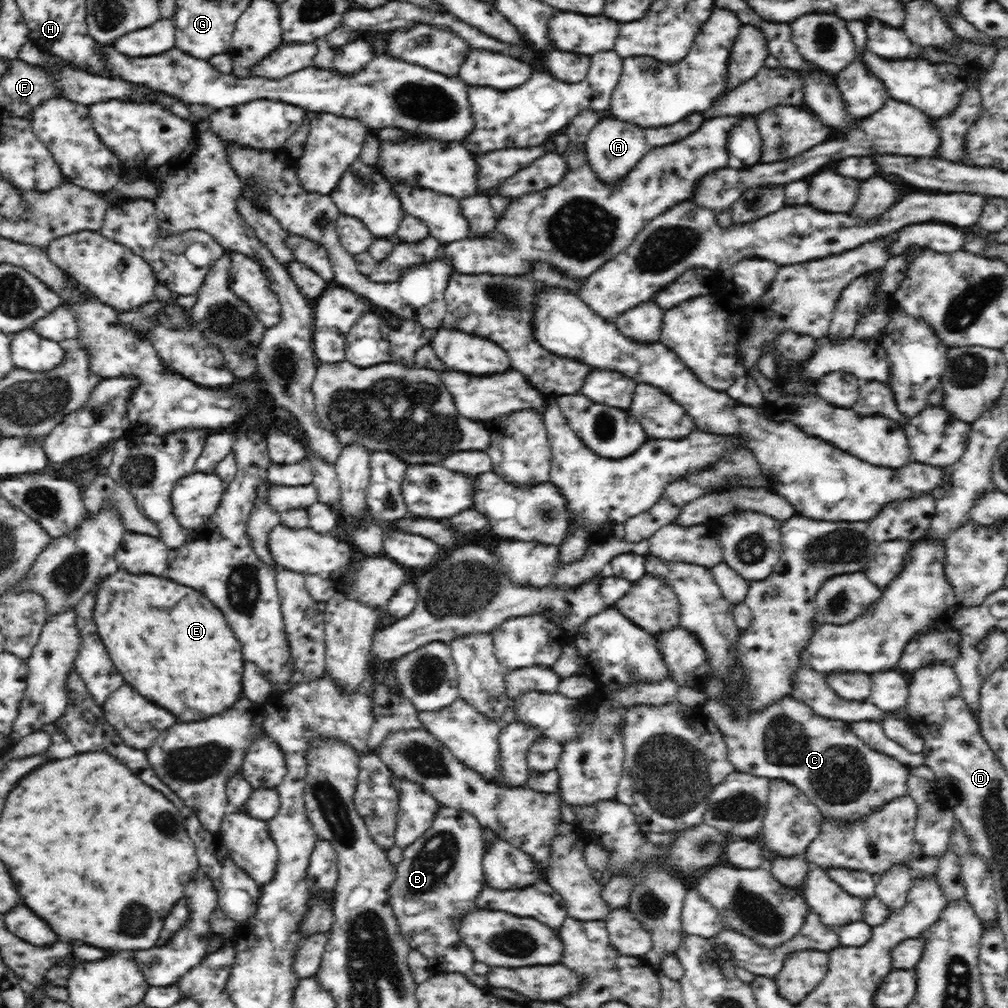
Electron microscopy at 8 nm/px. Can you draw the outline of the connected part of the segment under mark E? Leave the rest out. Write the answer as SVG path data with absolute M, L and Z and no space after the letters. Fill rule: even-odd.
M117 567L112 573L106 573L104 577L99 579L95 588L92 620L96 623L97 634L100 635L112 662L118 668L118 672L124 676L128 685L132 684L132 688L138 692L144 692L144 696L152 696L152 700L156 700L156 704L164 704L164 708L172 708L172 713L178 722L206 720L210 716L224 712L226 708L232 708L232 705L236 705L244 697L242 694L242 672L246 660L242 658L240 641L236 638L235 632L228 626L223 612L202 592L198 592L191 585L180 584L178 581L171 580L170 577L162 577L158 573L143 571L134 573L123 567Z

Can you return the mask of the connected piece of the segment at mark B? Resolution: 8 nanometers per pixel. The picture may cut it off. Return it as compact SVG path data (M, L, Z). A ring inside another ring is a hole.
M440 805L432 826L403 849L402 860L395 868L395 880L388 887L390 906L399 918L400 933L409 948L426 957L432 974L463 973L478 986L484 986L486 982L474 974L476 958L460 939L454 920L474 911L474 897L480 894L484 884L483 827L479 819L466 809Z

